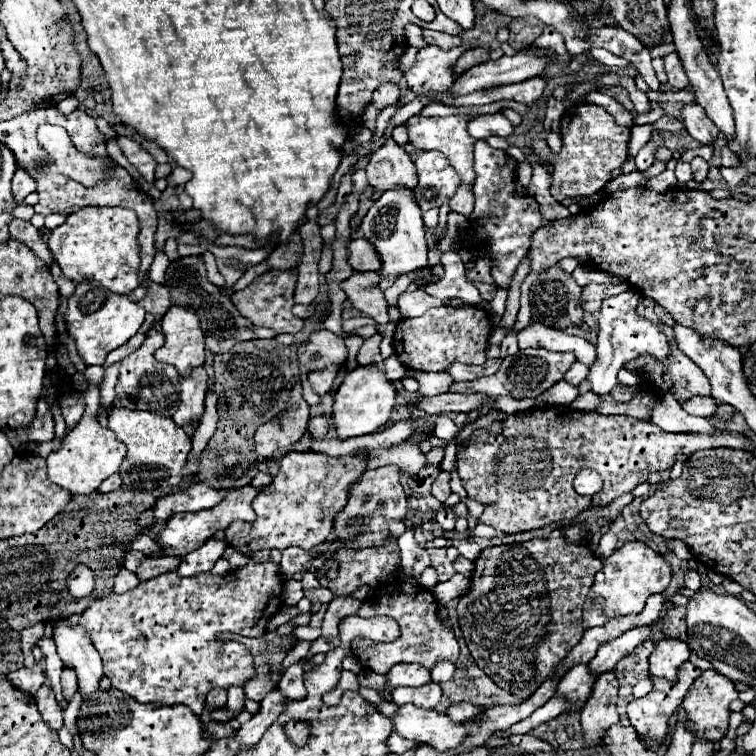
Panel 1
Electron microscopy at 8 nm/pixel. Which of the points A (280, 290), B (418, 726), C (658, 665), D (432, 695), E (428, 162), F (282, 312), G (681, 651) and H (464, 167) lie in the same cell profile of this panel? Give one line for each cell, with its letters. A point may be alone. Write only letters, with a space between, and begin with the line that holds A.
A F
B
C G
D
E
H

